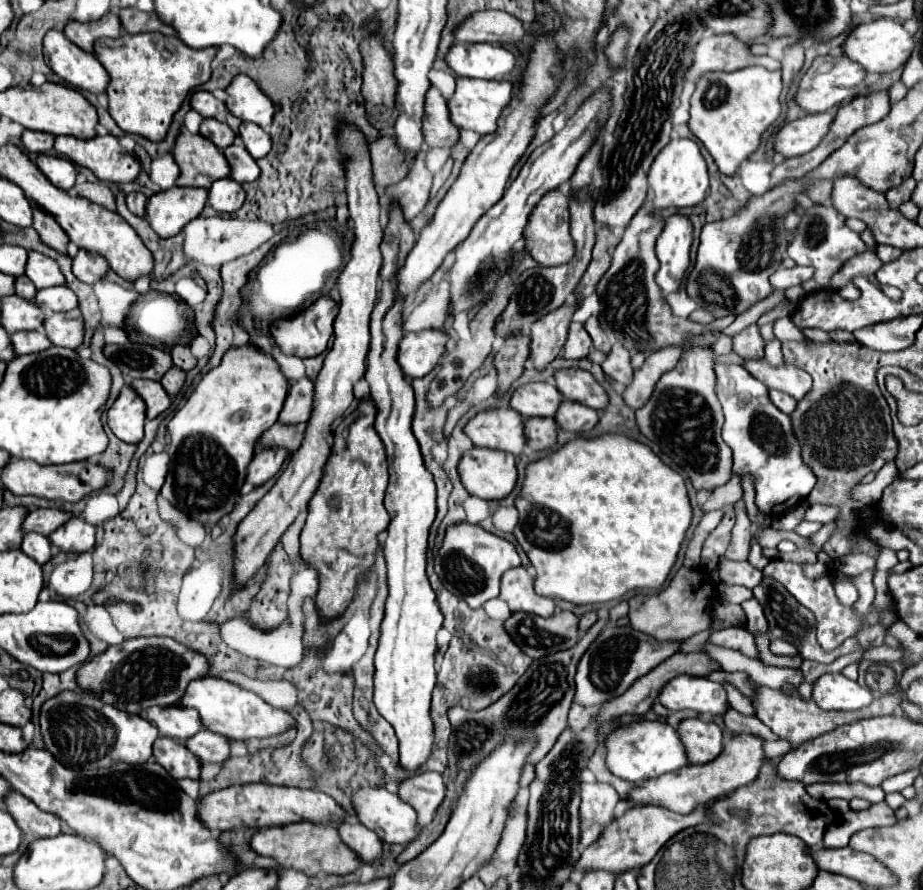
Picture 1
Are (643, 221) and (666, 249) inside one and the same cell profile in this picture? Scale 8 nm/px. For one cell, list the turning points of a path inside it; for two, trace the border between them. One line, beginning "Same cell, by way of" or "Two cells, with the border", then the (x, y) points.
Two cells, with the border (664, 217), (664, 227), (660, 232), (655, 247), (656, 256), (660, 263), (659, 270), (655, 273), (655, 281), (661, 288), (662, 296), (667, 300)

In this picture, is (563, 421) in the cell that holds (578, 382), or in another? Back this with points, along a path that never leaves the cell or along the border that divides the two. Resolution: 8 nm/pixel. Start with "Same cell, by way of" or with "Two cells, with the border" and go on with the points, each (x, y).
Two cells, with the border (564, 400), (574, 401), (575, 403), (582, 403), (583, 405), (585, 405), (585, 407), (590, 407), (591, 409), (596, 409), (599, 411)

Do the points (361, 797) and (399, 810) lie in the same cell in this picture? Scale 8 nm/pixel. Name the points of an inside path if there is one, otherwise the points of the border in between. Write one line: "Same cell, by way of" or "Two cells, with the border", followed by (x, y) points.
Same cell, by way of (391, 817)

